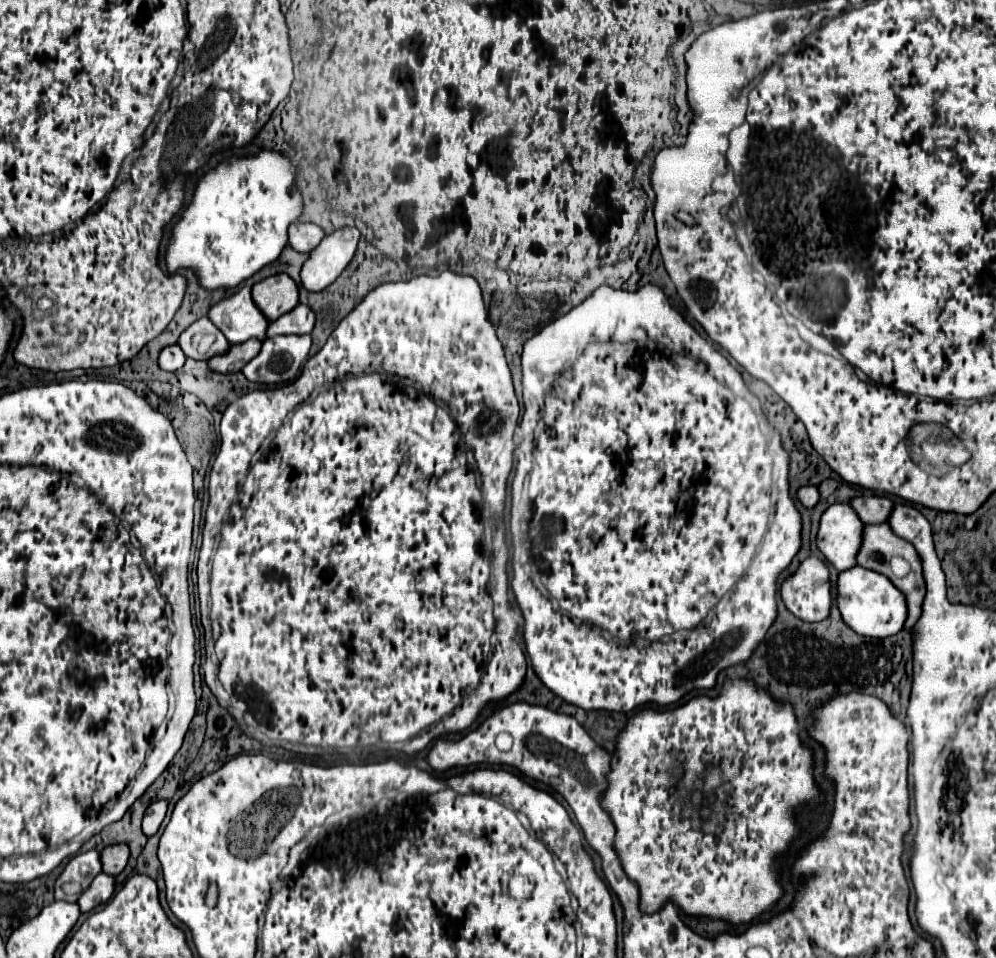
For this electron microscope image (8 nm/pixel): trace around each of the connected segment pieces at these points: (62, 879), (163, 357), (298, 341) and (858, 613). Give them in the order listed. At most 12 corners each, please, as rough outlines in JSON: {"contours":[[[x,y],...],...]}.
{"contours":[[[98,851],[74,855],[54,899],[76,903],[102,867]],[[168,345],[158,355],[164,371],[176,371],[186,355],[178,345]],[[310,335],[262,343],[242,373],[254,383],[294,381]],[[864,567],[838,573],[838,611],[858,635],[890,637],[904,595]]]}

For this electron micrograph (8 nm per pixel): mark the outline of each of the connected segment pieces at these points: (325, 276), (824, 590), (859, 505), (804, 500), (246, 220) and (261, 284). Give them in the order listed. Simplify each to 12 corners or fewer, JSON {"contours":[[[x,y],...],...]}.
{"contours":[[[336,229],[302,265],[304,289],[322,291],[354,257],[360,231]],[[814,555],[780,587],[802,621],[830,613],[828,567]],[[884,495],[852,497],[862,523],[884,523],[894,503]],[[804,485],[796,491],[798,501],[804,507],[818,503],[818,489]],[[278,151],[222,161],[174,225],[168,271],[236,287],[302,213]],[[286,273],[254,283],[252,299],[274,321],[298,305]]]}

